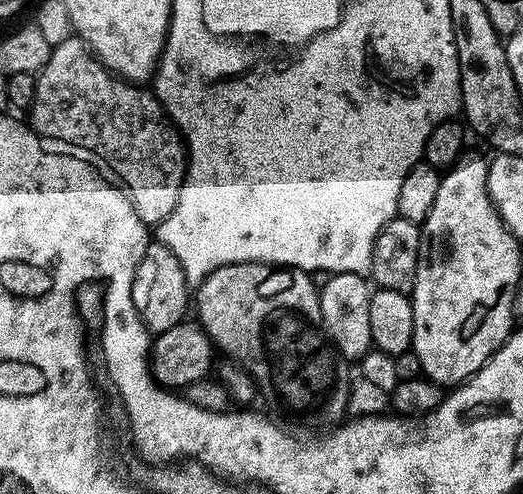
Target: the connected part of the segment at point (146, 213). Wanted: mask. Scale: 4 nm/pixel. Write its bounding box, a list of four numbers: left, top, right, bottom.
[28,35,188,225]

